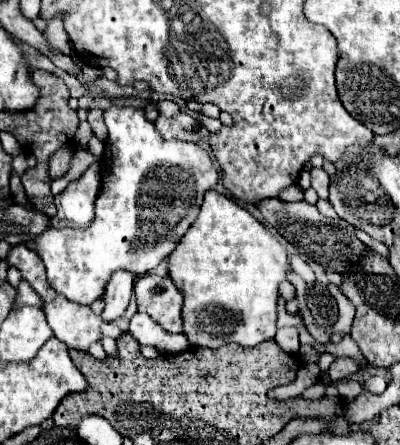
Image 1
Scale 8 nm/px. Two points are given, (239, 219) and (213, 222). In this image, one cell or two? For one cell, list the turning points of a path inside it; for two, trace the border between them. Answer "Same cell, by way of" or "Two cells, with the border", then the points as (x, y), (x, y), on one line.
Same cell, by way of (226, 220)

